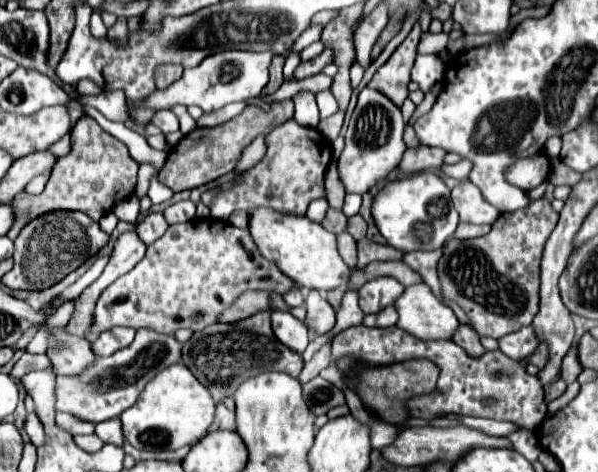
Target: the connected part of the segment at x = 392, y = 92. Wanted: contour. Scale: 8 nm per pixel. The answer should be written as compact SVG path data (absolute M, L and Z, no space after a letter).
M416 21L410 35L404 39L404 43L392 53L392 57L374 73L368 87L374 87L382 91L386 97L390 97L398 107L402 107L404 99L408 97L408 83L410 83L410 71L416 59L418 41L422 37L420 23Z

